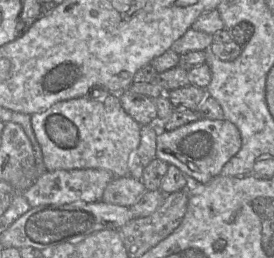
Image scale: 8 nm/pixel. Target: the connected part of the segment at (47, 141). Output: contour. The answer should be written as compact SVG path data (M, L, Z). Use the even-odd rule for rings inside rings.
M92 89L88 95L60 101L43 112L31 115L31 124L41 148L46 170L104 169L115 177L129 175L129 158L140 144L141 125L123 109L119 94Z

